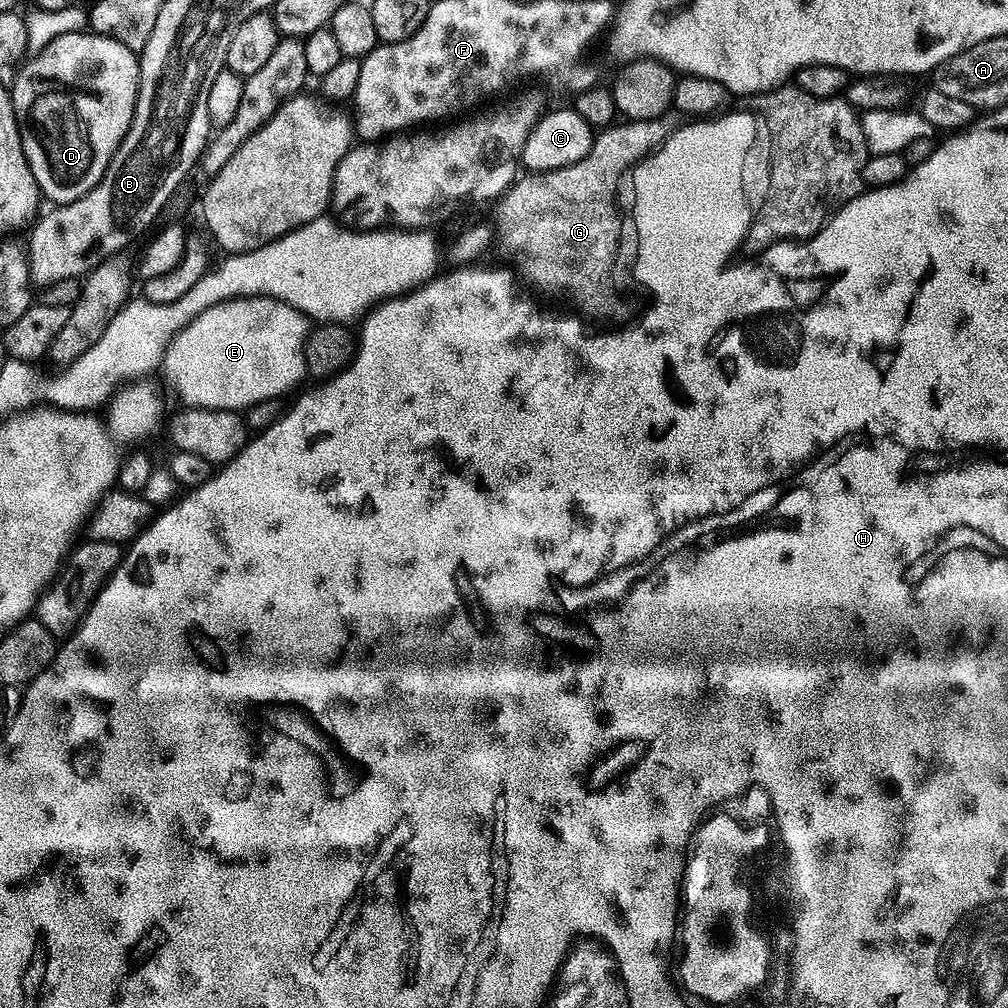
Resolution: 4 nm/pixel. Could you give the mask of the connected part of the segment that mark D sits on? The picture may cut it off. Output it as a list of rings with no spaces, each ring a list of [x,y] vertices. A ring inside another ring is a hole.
[[[91,30],[62,34],[58,38],[54,38],[54,42],[50,42],[45,46],[42,52],[35,53],[31,59],[23,65],[25,68],[17,74],[16,81],[10,84],[12,105],[14,106],[14,114],[16,115],[18,130],[22,138],[22,150],[26,154],[26,162],[38,182],[41,193],[47,199],[49,196],[53,205],[69,204],[86,195],[104,177],[110,162],[114,158],[114,154],[118,150],[118,146],[123,142],[126,133],[128,133],[128,128],[132,124],[132,115],[136,109],[136,95],[140,85],[140,62],[137,53],[130,51],[126,46],[122,46],[122,42],[118,42],[109,36],[98,36]]]

